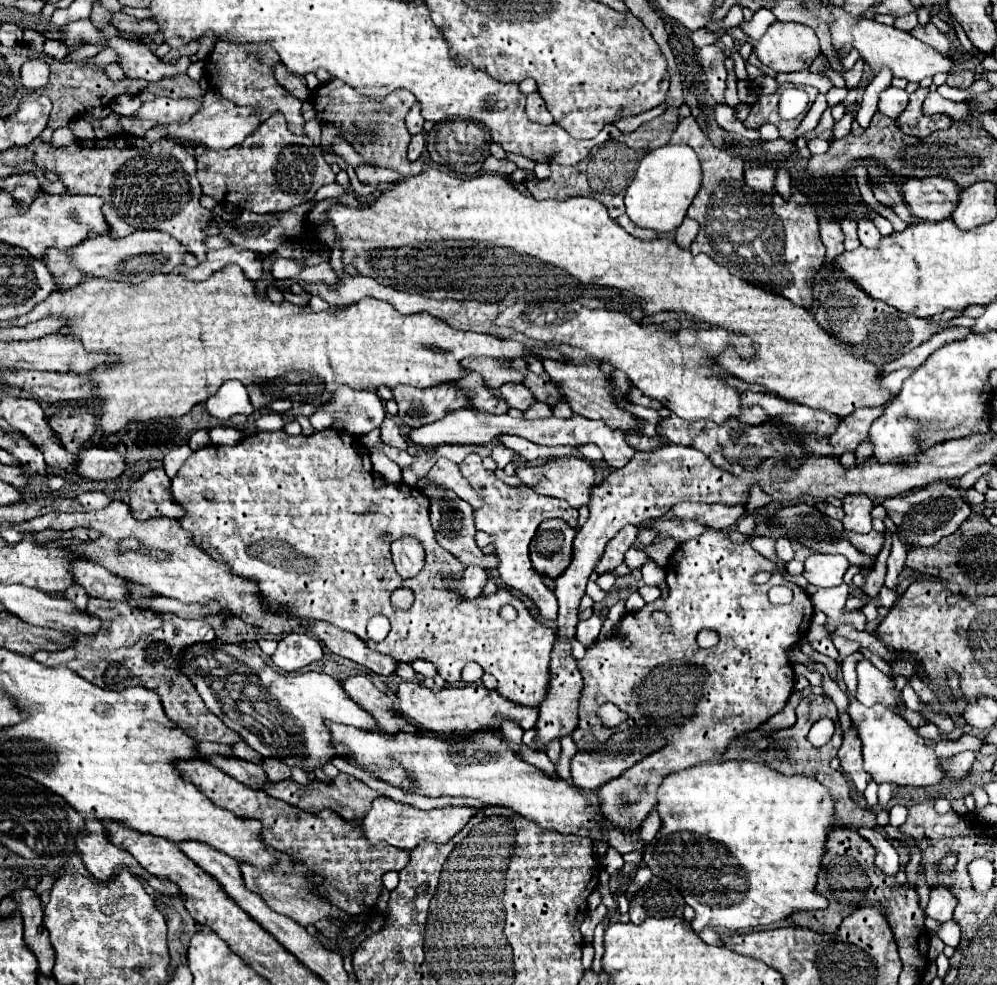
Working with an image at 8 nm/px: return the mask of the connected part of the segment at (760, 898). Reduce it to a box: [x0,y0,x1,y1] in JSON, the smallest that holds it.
[644,759,834,933]

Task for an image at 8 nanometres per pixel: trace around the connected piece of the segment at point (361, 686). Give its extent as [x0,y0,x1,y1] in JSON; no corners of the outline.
[342,675,414,733]

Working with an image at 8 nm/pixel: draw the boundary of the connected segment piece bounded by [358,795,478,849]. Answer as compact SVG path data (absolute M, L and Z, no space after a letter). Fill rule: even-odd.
M380 795L372 801L370 811L360 819L358 825L364 831L364 837L368 839L368 843L386 841L400 849L412 849L422 839L432 843L448 843L448 839L452 839L452 835L456 835L456 831L460 831L460 827L464 827L464 823L468 823L468 819L476 813L478 813L476 807L444 807L444 809L422 811L412 805L396 803L390 797Z

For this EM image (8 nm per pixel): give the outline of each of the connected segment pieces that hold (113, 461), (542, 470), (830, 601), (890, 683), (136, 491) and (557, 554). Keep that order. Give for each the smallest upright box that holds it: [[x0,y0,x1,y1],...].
[[74,447,126,481],[514,453,594,507],[810,583,866,631],[856,655,896,707],[128,467,184,519],[530,519,576,579]]

